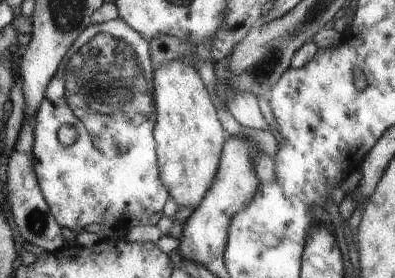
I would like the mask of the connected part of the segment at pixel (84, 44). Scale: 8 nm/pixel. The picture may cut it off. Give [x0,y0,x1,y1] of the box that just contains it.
[32,18,166,234]

